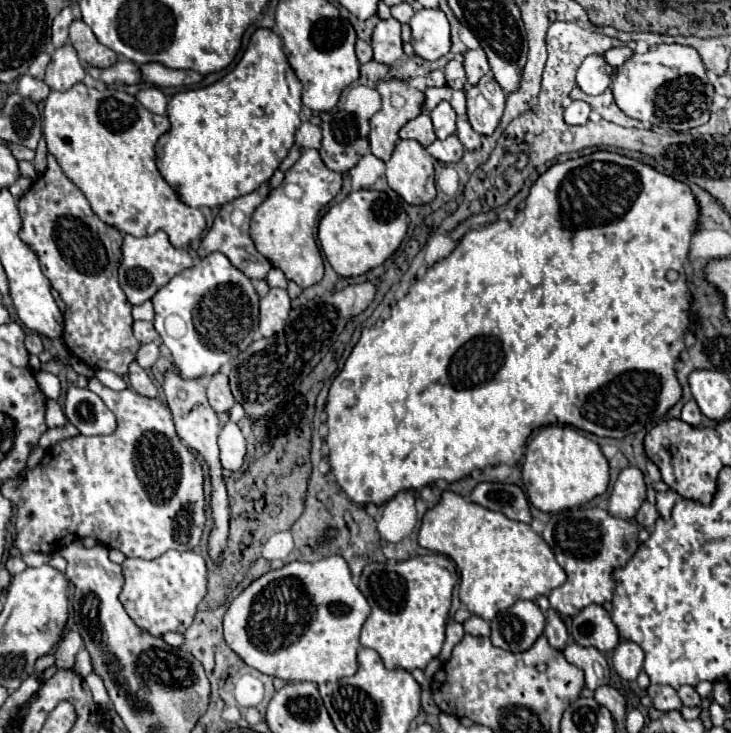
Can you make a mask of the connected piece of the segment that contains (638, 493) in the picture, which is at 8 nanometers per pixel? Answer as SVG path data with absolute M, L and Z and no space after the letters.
M626 467L620 471L612 495L608 513L620 519L634 519L640 505L646 501L646 483L638 467Z

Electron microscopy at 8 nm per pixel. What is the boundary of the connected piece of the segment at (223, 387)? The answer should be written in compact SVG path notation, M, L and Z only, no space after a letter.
M216 373L208 379L208 403L216 413L224 413L234 405L234 397L228 387L228 377L222 373Z

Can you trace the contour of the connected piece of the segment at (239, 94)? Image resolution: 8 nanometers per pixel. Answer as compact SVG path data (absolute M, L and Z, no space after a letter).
M256 29L254 35L250 37L250 43L248 43L242 59L238 61L238 65L228 75L224 75L220 81L216 81L216 83L212 83L208 87L180 91L180 93L172 95L172 99L168 101L168 111L166 113L168 113L168 119L170 119L170 129L156 143L156 165L158 165L160 175L176 191L180 201L184 201L190 207L210 207L210 209L212 207L222 207L222 205L234 201L236 197L252 193L254 189L258 189L262 183L266 183L274 175L274 171L278 169L280 161L288 155L288 151L294 145L294 133L300 127L300 109L302 109L300 93L302 93L302 83L296 77L294 69L288 65L288 59L284 55L284 47L282 47L282 39L272 29Z

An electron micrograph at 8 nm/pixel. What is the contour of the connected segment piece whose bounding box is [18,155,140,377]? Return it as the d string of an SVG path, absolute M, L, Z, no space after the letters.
M48 155L48 169L34 181L30 191L18 199L18 211L22 217L20 239L36 253L42 273L48 277L50 285L60 293L66 303L64 313L64 343L68 351L84 361L92 369L108 369L116 375L128 375L130 363L136 359L136 351L140 341L132 335L132 305L124 297L124 291L118 283L118 267L120 267L120 249L124 237L110 225L102 223L94 211L90 209L86 197L78 191L78 187L62 173L58 161Z

